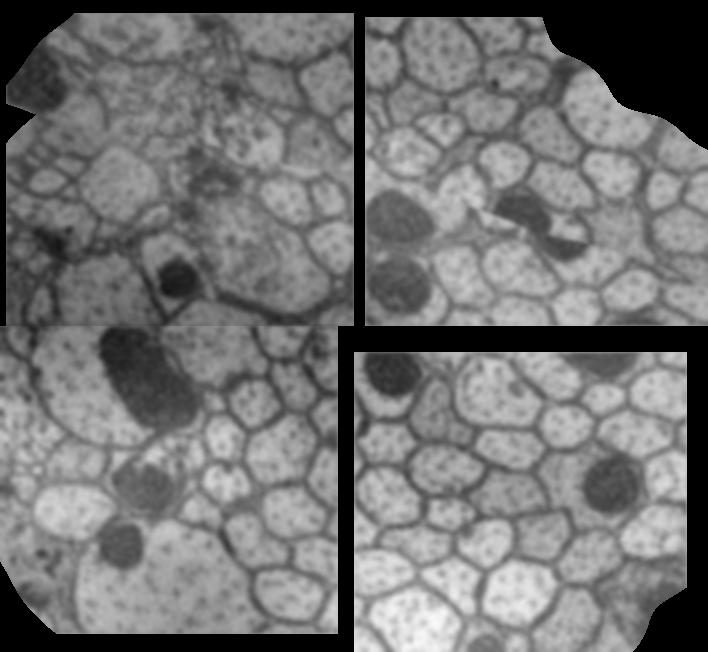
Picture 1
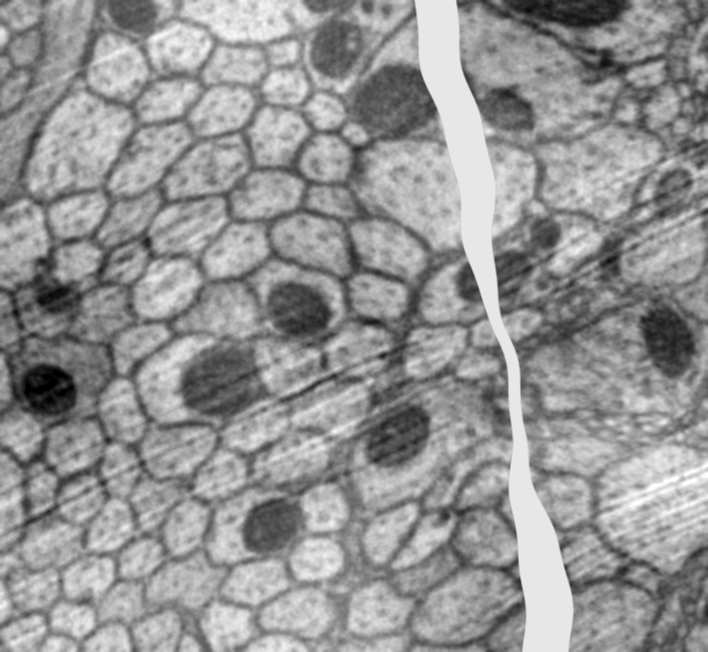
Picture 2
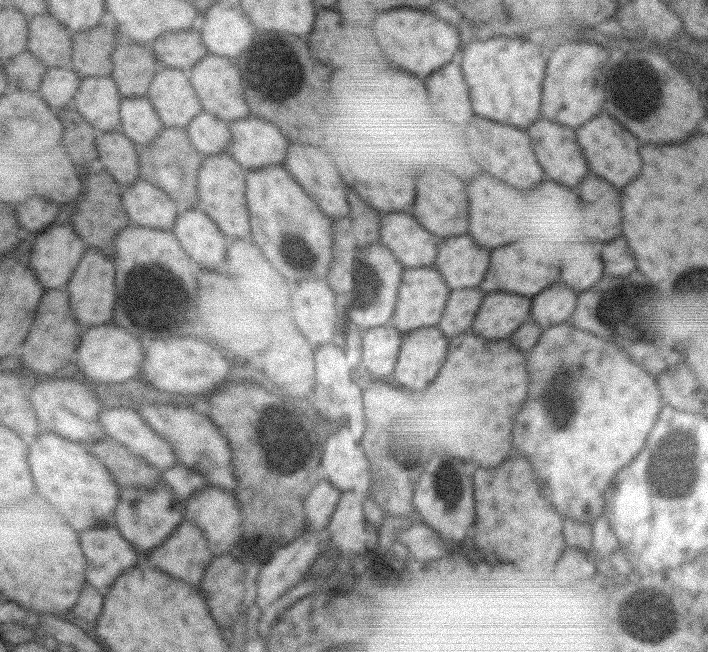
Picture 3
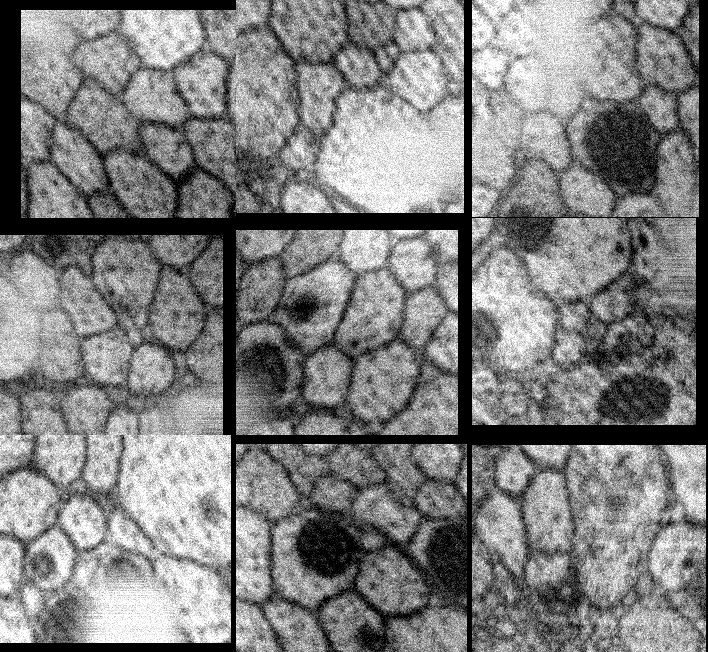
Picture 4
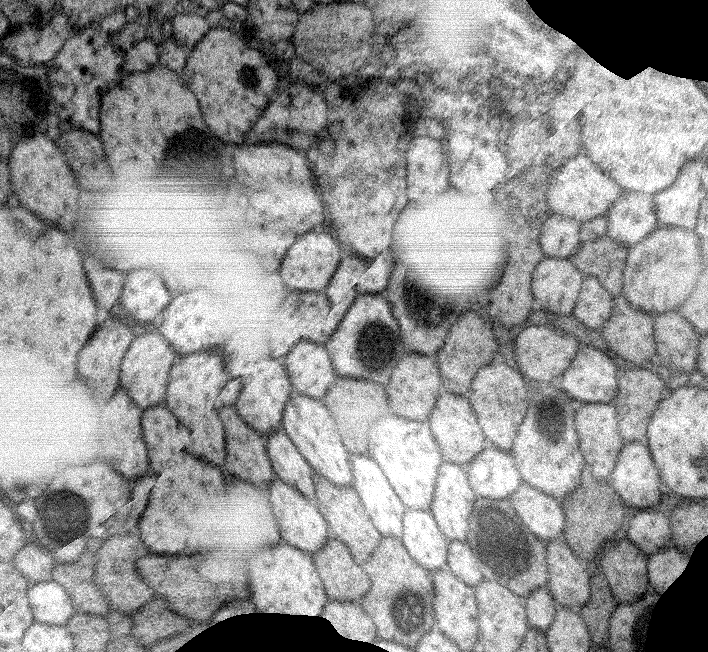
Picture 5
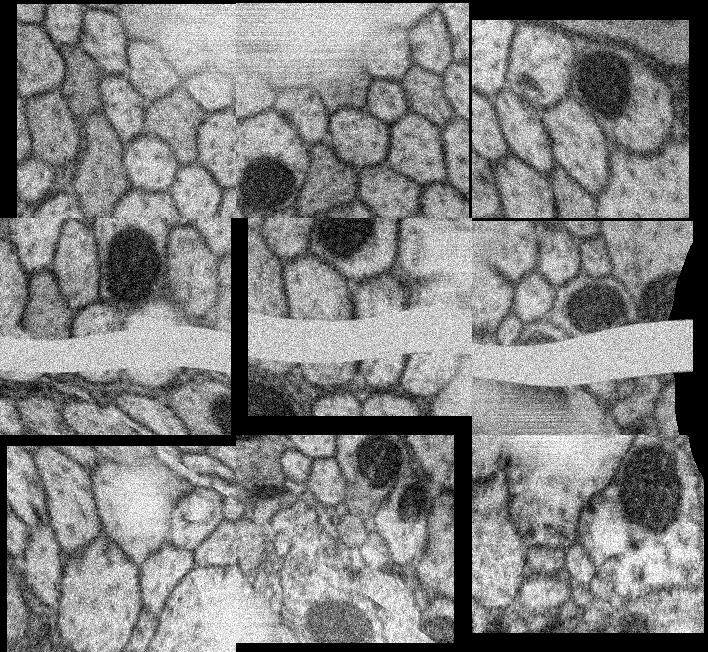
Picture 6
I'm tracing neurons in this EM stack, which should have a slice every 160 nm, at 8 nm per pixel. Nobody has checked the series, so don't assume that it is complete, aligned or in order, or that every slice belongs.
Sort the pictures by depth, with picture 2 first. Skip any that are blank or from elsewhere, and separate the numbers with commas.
2, 6, 3, 1, 5, 4

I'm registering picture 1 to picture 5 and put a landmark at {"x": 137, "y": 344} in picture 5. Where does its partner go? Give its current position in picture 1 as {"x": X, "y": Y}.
{"x": 267, "y": 502}

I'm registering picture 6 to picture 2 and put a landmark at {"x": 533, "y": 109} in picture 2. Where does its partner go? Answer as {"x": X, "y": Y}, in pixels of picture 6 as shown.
{"x": 540, "y": 474}

